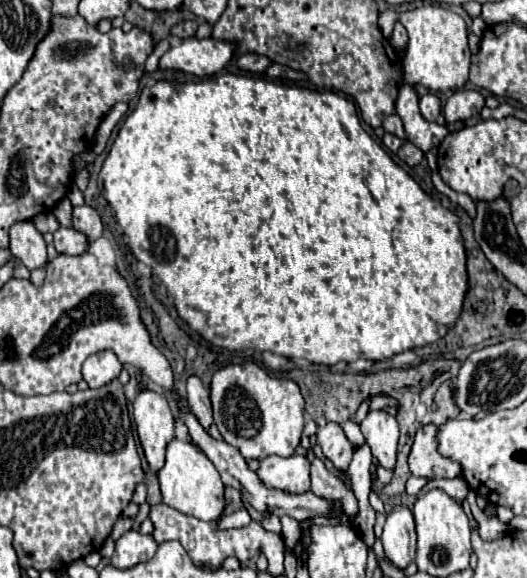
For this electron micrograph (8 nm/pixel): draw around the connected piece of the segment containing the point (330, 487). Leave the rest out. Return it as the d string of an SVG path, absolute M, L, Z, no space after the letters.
M315 458L311 462L311 492L325 500L340 501L347 516L357 514L357 508L350 508L351 492L345 488L345 484L337 476L333 476L327 470L321 458Z

